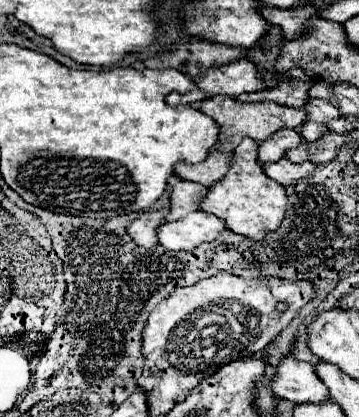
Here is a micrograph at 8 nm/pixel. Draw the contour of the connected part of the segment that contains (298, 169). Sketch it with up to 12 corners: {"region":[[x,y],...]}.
{"region":[[286,157],[262,163],[264,173],[284,187],[310,175],[314,163]]}

